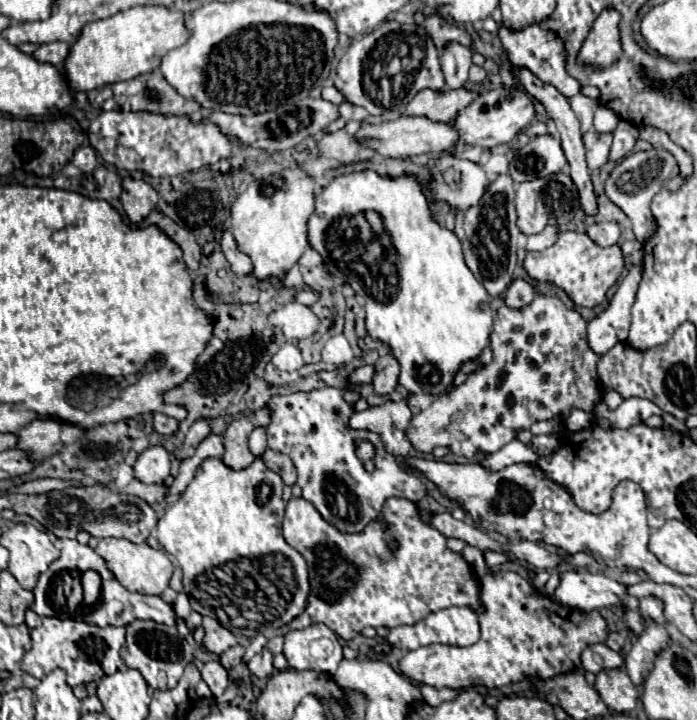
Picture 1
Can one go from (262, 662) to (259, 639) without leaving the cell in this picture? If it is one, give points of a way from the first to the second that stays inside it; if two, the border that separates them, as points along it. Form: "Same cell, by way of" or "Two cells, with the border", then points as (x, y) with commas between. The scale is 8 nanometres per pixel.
Two cells, with the border (248, 664), (248, 662), (250, 662), (250, 660), (254, 656), (256, 656), (256, 654), (258, 654), (258, 652), (260, 652), (262, 648), (266, 647)

